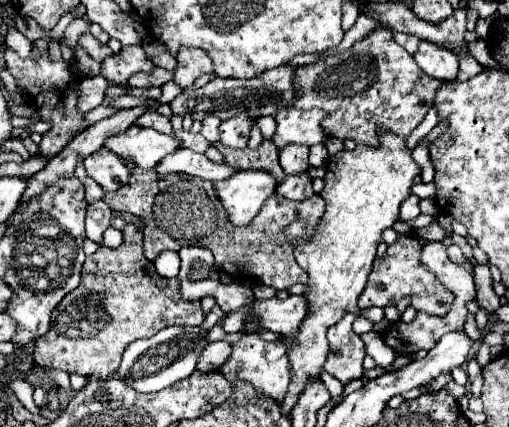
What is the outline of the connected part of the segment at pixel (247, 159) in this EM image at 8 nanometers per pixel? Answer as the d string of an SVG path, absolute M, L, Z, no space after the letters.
M262 140L258 148L244 148L244 150L230 150L224 148L220 142L214 144L218 150L222 150L224 160L234 166L236 170L268 170L278 182L286 176L280 162L278 162L278 148L272 144L272 140Z

